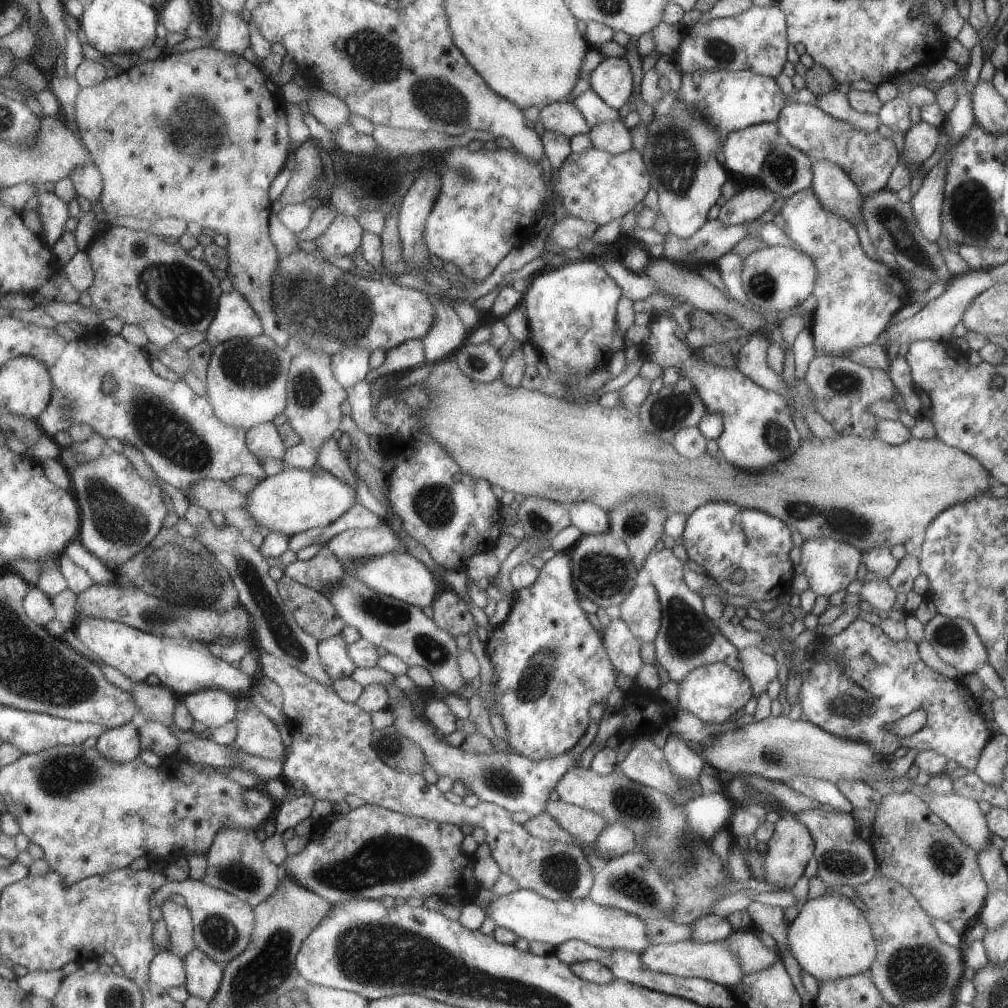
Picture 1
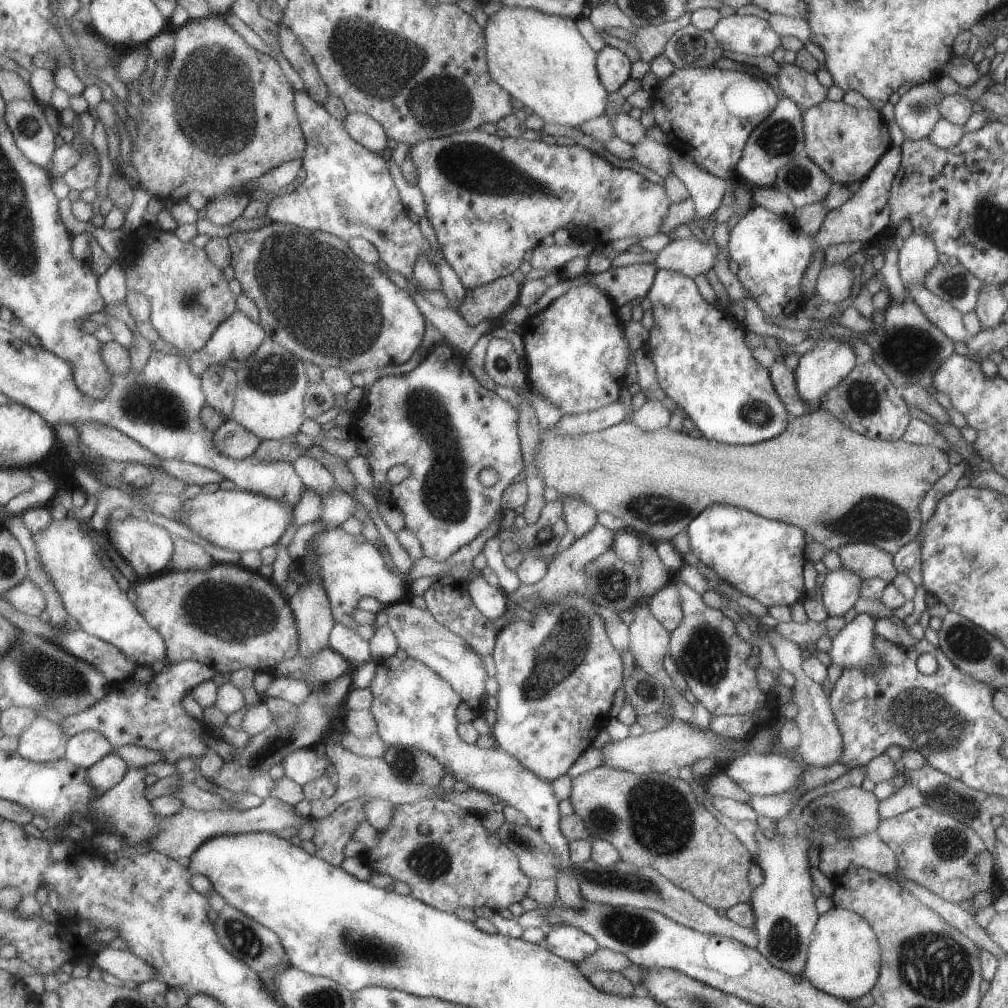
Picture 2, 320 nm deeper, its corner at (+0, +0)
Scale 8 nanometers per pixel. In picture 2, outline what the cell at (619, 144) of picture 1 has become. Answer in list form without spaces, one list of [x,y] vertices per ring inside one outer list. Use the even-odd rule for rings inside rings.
[[[643,137],[633,145],[635,160],[639,164],[656,172],[659,176],[666,177],[672,174],[670,154],[673,148],[667,144],[660,144],[651,137]]]

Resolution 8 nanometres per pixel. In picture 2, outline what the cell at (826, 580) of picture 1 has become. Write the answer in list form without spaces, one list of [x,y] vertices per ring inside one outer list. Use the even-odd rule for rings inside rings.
[[[841,566],[839,570],[827,571],[823,584],[822,603],[829,617],[843,617],[860,598],[860,578]]]

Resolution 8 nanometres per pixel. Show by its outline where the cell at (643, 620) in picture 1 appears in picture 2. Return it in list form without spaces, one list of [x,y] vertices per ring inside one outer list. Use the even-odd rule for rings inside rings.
[[[674,582],[659,587],[648,598],[648,607],[655,620],[669,632],[682,621],[682,606]]]

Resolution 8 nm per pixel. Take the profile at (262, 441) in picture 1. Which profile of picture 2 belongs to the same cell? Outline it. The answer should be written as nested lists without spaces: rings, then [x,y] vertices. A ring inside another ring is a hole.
[[[235,420],[227,421],[214,434],[215,446],[229,458],[253,457],[262,440]]]

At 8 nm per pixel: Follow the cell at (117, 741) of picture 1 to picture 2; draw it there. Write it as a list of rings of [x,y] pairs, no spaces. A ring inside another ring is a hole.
[[[113,752],[87,769],[88,781],[102,795],[115,788],[127,776],[130,769],[128,762]]]

